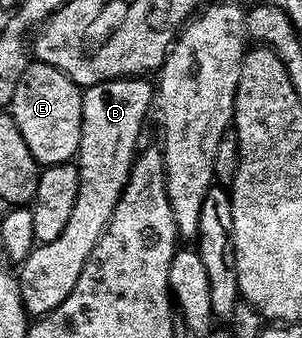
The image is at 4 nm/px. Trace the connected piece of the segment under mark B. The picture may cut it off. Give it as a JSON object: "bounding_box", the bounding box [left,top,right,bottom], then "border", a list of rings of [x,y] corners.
{"bounding_box":[17,76,153,316],"border":[[[143,76],[114,78],[83,90],[81,144],[77,155],[79,187],[69,224],[65,224],[57,240],[38,243],[17,270],[21,300],[28,315],[42,316],[53,312],[53,308],[73,292],[81,268],[85,268],[97,240],[109,224],[113,208],[117,208],[117,200],[131,175],[131,164],[140,145],[143,117],[153,106],[153,86],[147,81]]]}

